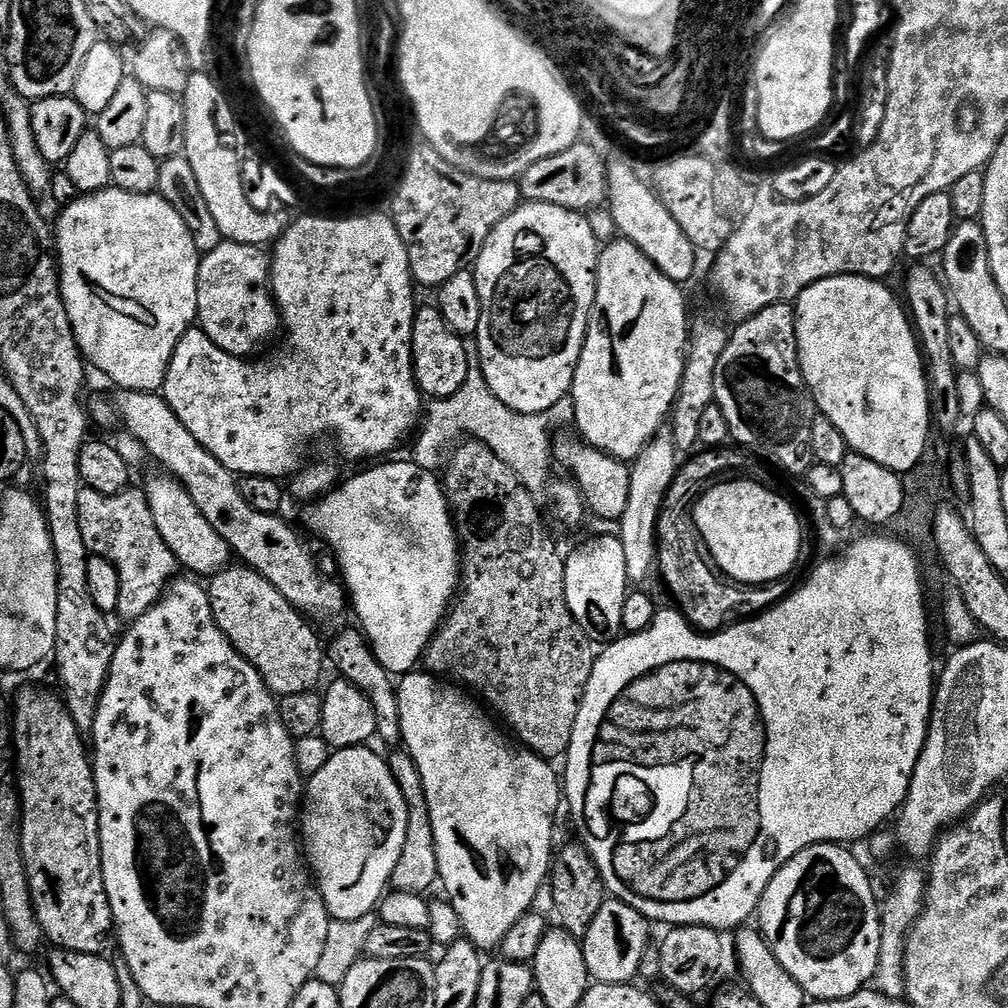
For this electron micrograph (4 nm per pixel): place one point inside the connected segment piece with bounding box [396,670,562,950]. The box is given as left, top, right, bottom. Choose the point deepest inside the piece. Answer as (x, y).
(492, 804)

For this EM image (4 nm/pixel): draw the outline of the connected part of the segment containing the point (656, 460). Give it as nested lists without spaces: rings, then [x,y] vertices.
[[[661,430],[630,464],[630,499],[626,502],[626,514],[622,514],[618,521],[618,535],[623,552],[626,553],[626,574],[636,586],[643,585],[640,583],[654,572],[654,565],[658,560],[656,527],[660,508],[664,505],[664,496],[676,477],[676,456],[678,457],[678,449],[671,431]]]

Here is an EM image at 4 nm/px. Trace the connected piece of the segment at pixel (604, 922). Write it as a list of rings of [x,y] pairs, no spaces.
[[[615,898],[605,899],[598,918],[590,922],[590,930],[582,938],[582,947],[588,975],[601,984],[626,984],[637,979],[642,954],[650,946],[648,940],[649,921],[642,913],[626,902]]]

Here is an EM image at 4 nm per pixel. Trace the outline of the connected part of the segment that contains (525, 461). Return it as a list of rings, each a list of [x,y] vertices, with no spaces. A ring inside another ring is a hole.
[[[465,339],[464,345],[468,355],[466,382],[462,382],[462,386],[458,386],[454,394],[441,400],[432,400],[429,408],[427,405],[422,427],[415,437],[416,449],[413,450],[412,456],[410,455],[411,463],[422,466],[427,472],[436,472],[445,459],[444,447],[447,444],[455,445],[461,438],[471,438],[490,446],[490,450],[494,450],[494,454],[498,454],[498,458],[502,458],[502,462],[506,462],[506,466],[510,466],[510,470],[518,474],[522,486],[526,486],[528,492],[547,493],[550,485],[548,467],[553,467],[554,464],[552,427],[555,424],[564,424],[567,420],[569,423],[570,416],[565,405],[558,403],[550,411],[542,412],[539,416],[510,410],[510,406],[506,406],[506,402],[502,402],[502,398],[498,398],[498,394],[490,390],[486,374],[482,374],[480,351],[475,339]]]

